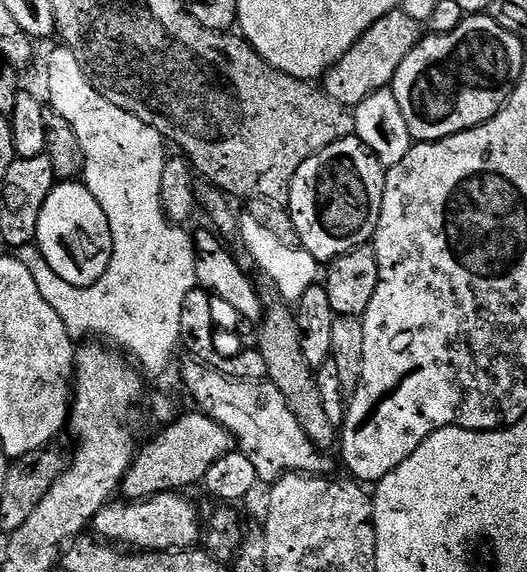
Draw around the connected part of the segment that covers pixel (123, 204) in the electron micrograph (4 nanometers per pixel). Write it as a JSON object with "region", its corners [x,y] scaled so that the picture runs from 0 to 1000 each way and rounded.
{"region":[[[108,80],[91,98],[91,175],[97,194],[125,206],[125,213],[140,220],[148,248],[156,248],[159,271],[156,308],[163,316],[163,327],[197,364],[201,381],[213,386],[213,449],[209,465],[201,465],[201,479],[194,479],[186,493],[161,503],[142,503],[133,500],[133,493],[118,493],[118,486],[101,483],[74,432],[55,430],[36,435],[34,453],[42,465],[49,465],[49,472],[57,472],[80,521],[87,521],[95,535],[102,535],[110,556],[118,556],[118,570],[125,570],[137,589],[188,591],[241,617],[283,659],[304,657],[317,647],[319,635],[324,633],[326,621],[342,601],[345,533],[353,528],[353,514],[361,514],[376,502],[372,428],[366,414],[361,406],[357,413],[355,397],[319,386],[304,351],[315,247],[292,220],[269,213],[254,199],[194,171],[194,164],[178,157],[173,138],[156,122],[148,101],[140,101],[135,87],[120,80]]]}

